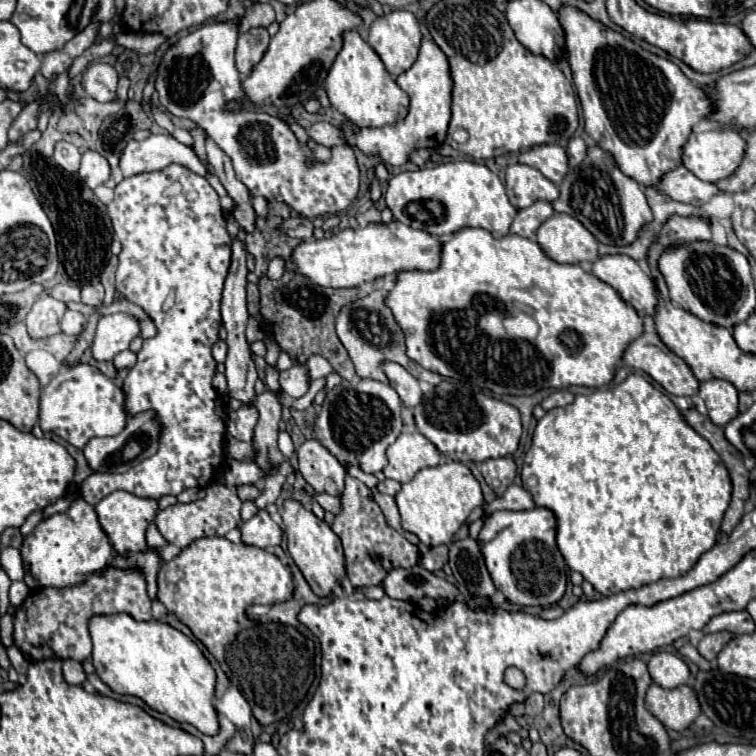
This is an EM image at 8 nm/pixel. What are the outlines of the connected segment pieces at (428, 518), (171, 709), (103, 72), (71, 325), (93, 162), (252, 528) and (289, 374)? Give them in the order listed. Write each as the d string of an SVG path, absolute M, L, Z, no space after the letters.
M446 462L434 468L422 468L410 482L402 484L402 490L396 494L396 504L402 516L402 528L416 534L422 544L438 546L452 542L470 512L484 504L484 498L480 482L472 476L466 464Z
M114 614L114 616L94 616L90 620L90 634L94 642L92 650L92 664L96 674L102 682L106 682L114 692L128 694L142 698L152 710L170 716L180 724L192 724L202 734L216 736L220 732L218 712L214 708L216 696L216 672L200 652L200 648L182 632L174 630L168 624L150 620L150 622L136 622L128 614Z
M94 64L86 70L82 78L82 88L98 102L116 100L116 82L118 72L110 64Z
M66 310L66 314L62 316L62 322L60 322L60 324L62 324L62 332L64 332L64 334L72 334L72 336L76 336L76 334L80 334L84 322L86 322L86 318L84 318L82 312Z
M88 150L82 154L82 164L80 164L80 176L86 186L92 186L92 190L100 184L104 184L110 178L110 166L104 156L100 156L94 150Z
M258 510L256 516L240 524L242 542L258 548L278 546L282 542L282 528L270 518L266 510Z
M292 366L290 370L280 372L280 388L290 398L300 398L308 392L310 372L306 366Z

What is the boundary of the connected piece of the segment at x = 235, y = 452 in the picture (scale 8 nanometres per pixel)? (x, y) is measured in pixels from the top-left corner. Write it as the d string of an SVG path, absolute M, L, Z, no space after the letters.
M226 436L224 452L232 460L252 460L252 456L256 456L256 452L252 452L252 442L236 440L232 436Z

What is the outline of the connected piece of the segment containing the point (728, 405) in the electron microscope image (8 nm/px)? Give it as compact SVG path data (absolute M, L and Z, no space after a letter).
M708 380L699 386L698 396L708 408L714 424L724 426L738 416L738 390L728 380Z

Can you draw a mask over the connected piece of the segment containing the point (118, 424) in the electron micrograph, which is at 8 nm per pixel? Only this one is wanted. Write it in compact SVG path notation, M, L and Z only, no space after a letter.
M64 364L58 376L50 380L42 392L40 420L44 432L54 432L72 446L84 448L90 438L116 436L122 432L128 420L128 414L124 412L124 392L90 364Z

